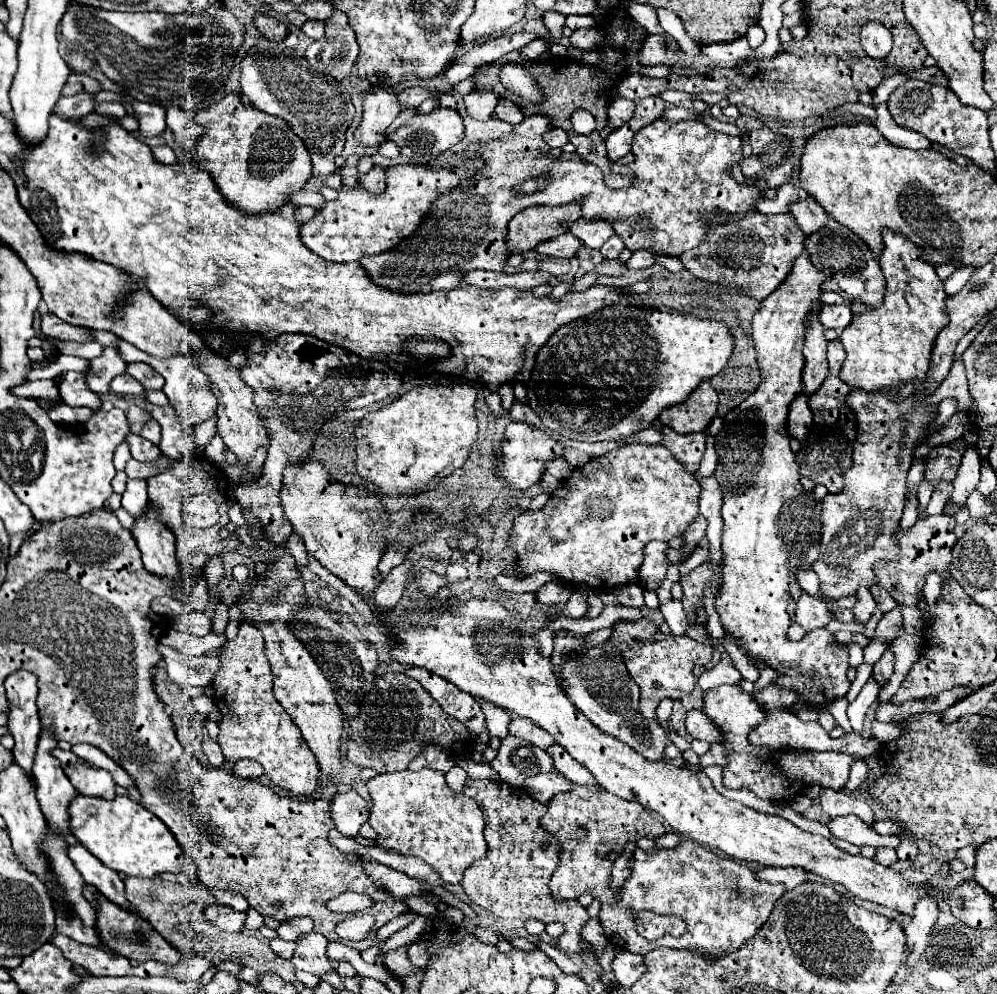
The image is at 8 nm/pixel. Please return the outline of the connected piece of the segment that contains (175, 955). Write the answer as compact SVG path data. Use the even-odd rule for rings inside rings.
M101 893L95 895L99 901L97 901L97 923L95 923L95 931L97 935L101 937L101 943L111 949L113 953L119 953L119 955L125 955L127 959L133 959L133 961L149 961L149 959L157 959L157 961L165 961L169 965L175 965L181 961L181 953L169 943L165 941L155 929L153 925L143 919L141 915L133 913L133 911L125 911L123 907L119 907L117 903L109 901L107 897L103 897Z

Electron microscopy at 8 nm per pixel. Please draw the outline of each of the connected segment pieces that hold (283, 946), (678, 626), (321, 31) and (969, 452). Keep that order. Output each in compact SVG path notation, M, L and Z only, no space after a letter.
M273 937L269 943L271 943L271 949L273 949L279 957L291 959L293 949L295 949L295 943L293 943L293 941L285 941L285 939L281 939L281 937Z
M671 599L669 603L661 605L659 611L663 613L663 617L665 617L665 621L667 621L667 625L669 625L669 629L671 629L673 635L683 635L685 633L685 629L687 629L687 617L683 613L681 601Z
M309 19L309 21L301 27L301 31L303 31L307 37L311 37L311 39L321 39L321 37L325 35L325 23L323 23L323 21Z
M965 439L967 447L963 449L963 461L957 471L957 477L953 479L953 493L949 501L955 501L959 505L965 503L969 493L977 487L979 483L979 469L981 469L981 459L977 455L977 449L971 439Z

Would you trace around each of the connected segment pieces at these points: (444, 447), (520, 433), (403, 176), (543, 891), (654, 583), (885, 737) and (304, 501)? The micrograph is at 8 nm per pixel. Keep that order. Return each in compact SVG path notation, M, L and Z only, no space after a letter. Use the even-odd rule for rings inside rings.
M471 383L457 385L435 385L435 387L415 387L389 403L387 407L365 415L357 429L357 473L375 483L381 495L417 495L425 493L427 487L439 483L443 477L457 471L469 457L471 447L477 441L477 417L475 417L477 389Z
M513 421L505 429L505 439L501 443L501 465L497 465L497 475L509 481L509 489L529 489L537 481L541 481L541 475L545 473L547 465L553 463L563 455L565 445L559 443L549 431L527 425L521 421Z
M473 161L465 169L457 169L457 171L447 171L447 169L433 171L433 169L429 169L425 165L417 165L417 163L395 165L395 167L389 167L389 171L387 171L387 189L381 195L369 193L359 183L353 187L341 185L339 199L325 201L325 205L315 213L315 217L311 221L301 223L301 241L315 255L319 255L325 261L333 261L333 263L351 263L351 261L359 261L361 255L383 253L383 251L395 247L403 237L409 237L419 227L421 217L427 215L429 205L431 205L431 201L435 201L437 195L455 189L459 183L463 183L467 177L471 177L477 169L481 169L481 161Z
M471 777L463 787L463 795L475 799L483 811L485 841L489 847L487 855L475 861L463 875L461 885L469 899L467 904L475 904L471 906L475 912L491 913L505 919L527 921L529 917L535 917L545 923L557 921L565 927L565 933L559 939L559 949L565 953L581 953L579 931L589 921L589 915L577 899L555 901L549 891L551 875L559 867L559 839L541 827L545 805L531 799L521 787Z
M651 541L649 545L645 545L645 559L639 569L639 585L643 589L657 591L663 579L667 577L669 561L665 559L665 549L667 543L661 541Z
M873 721L871 733L873 733L873 737L879 741L890 742L893 741L895 737L899 737L901 725L897 725L897 723L879 723L879 721Z
M315 459L303 465L289 465L281 487L285 517L293 523L293 531L303 537L305 549L361 595L369 595L381 583L377 565L383 555L385 535L379 531L385 531L389 523L387 517L377 511L383 509L379 497L381 495L371 493L365 485L343 485L335 481Z

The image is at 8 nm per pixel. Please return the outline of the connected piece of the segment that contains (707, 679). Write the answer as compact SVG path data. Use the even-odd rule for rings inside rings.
M727 653L721 655L721 659L717 661L717 665L713 665L711 669L707 669L701 677L699 677L699 687L703 691L715 689L719 685L739 685L741 683L741 673L735 669L733 661L729 659Z

